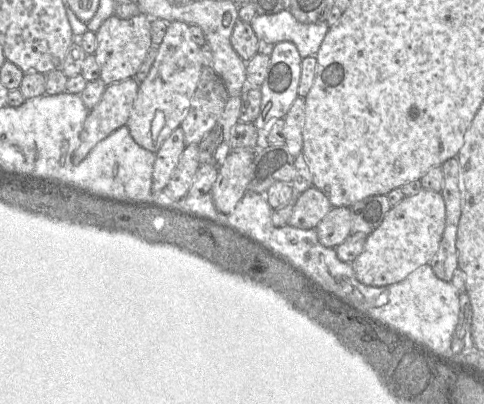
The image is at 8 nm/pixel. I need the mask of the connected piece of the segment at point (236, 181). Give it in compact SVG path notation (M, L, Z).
M254 149L231 150L219 167L217 178L211 189L216 208L230 214L248 191L253 172Z

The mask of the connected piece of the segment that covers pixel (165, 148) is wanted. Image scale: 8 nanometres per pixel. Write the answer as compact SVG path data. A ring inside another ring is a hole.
M178 127L155 153L156 158L152 173L152 188L149 191L152 196L162 191L167 185L185 147L184 132L181 127Z

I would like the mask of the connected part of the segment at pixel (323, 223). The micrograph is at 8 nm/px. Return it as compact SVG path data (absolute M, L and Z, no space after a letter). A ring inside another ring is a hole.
M347 206L332 207L315 228L319 242L335 248L351 234L352 212Z

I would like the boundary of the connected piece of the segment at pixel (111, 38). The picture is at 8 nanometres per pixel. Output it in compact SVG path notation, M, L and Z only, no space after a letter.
M140 12L128 19L121 19L115 14L110 16L96 32L94 55L100 67L100 79L108 86L135 77L152 46L151 18L148 15Z

